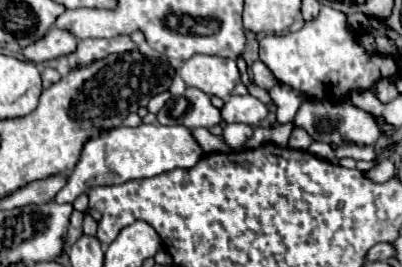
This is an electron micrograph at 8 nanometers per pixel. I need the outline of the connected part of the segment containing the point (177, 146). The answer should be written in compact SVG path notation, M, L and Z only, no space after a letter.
M141 123L139 127L123 127L123 125L113 127L85 141L77 167L69 175L69 181L65 183L65 187L57 193L55 201L73 203L81 193L97 185L119 185L119 183L133 181L133 179L155 177L155 175L161 175L177 167L189 169L197 163L201 153L203 151L197 145L197 141L193 139L191 131L185 129L183 125L165 127L159 123L155 125Z

